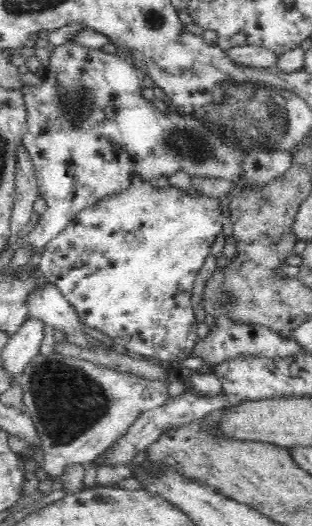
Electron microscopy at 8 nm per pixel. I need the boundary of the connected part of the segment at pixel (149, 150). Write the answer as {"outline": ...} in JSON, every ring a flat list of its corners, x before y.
{"outline":[[67,41,62,45,56,46,54,49,49,51,49,64,44,66,45,74,42,77,41,82,35,85,22,84,20,86,20,92,22,93,22,99,24,107,26,108,26,120,27,120,27,132,25,132,22,139,22,146,27,151,27,157,29,161,33,163,35,168,35,176,38,180,38,190,41,195,41,198,47,203,47,209,43,215,40,216,38,223,34,224,29,229,29,234,25,238,28,240,34,251,39,252,40,248,46,243,49,242,56,234,59,234,76,214,79,214,79,211,92,206,99,202,100,199,105,198,105,196,117,194,121,190,125,190,127,186,132,184,133,180,149,180,159,176,160,174,165,174,170,176,179,170,183,170,189,173,192,177,218,177,225,178,231,182,244,184,245,187,261,186,264,182,270,181,277,176,283,174,285,170,291,164,292,155,288,151,276,151,276,152,253,152,252,154,245,155,237,150,233,150,230,147,227,147,219,141,219,136,221,132,217,130,217,126,213,126,211,122,205,120,205,110,198,106,193,114,195,118,187,118,187,140,183,136,183,128,177,128,175,122,171,122,171,118,167,118,168,111,161,113,153,102,147,100,143,97,143,86,148,83,148,79,145,77,146,71,140,69,135,60,129,60,121,56,121,53,109,53,103,52,100,48,91,48,79,41]]}

